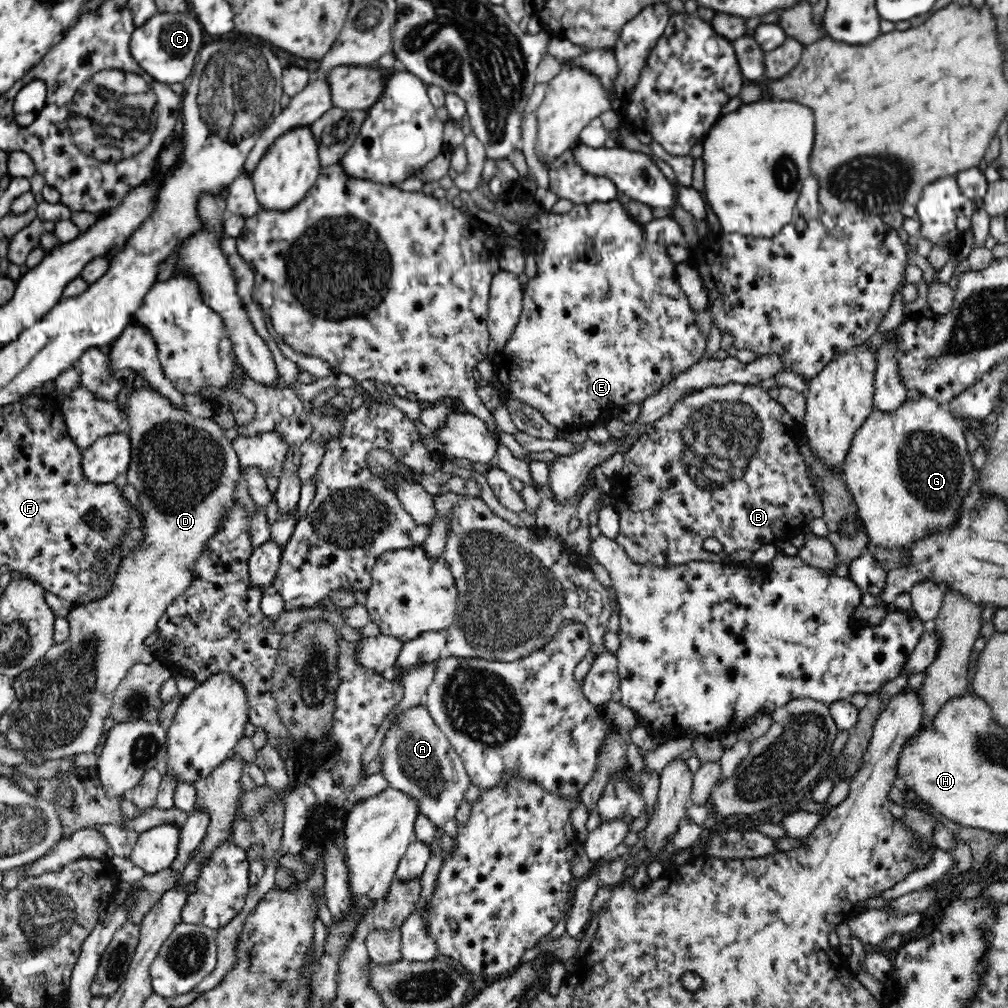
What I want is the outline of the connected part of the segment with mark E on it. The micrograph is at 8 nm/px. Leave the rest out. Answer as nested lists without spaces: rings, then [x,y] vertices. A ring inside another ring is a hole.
[[[618,198],[608,202],[590,202],[588,204],[573,204],[572,208],[564,214],[540,213],[537,219],[523,219],[519,222],[521,232],[527,239],[530,254],[534,255],[537,271],[536,276],[530,278],[523,288],[523,307],[519,323],[512,331],[511,337],[506,341],[504,348],[489,355],[492,359],[494,389],[498,392],[511,394],[522,404],[538,409],[544,418],[554,426],[566,424],[586,424],[598,422],[608,418],[614,410],[626,404],[642,402],[651,394],[660,391],[664,384],[670,383],[681,372],[688,370],[698,360],[704,358],[706,341],[700,329],[696,327],[694,319],[694,304],[687,299],[686,293],[677,281],[675,268],[677,263],[666,255],[666,246],[656,242],[644,241],[643,225],[638,224],[620,203]]]

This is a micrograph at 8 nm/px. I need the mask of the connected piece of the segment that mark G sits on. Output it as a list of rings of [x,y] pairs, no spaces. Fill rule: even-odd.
[[[921,396],[919,400],[906,399],[902,406],[898,407],[895,411],[880,411],[880,409],[873,410],[866,420],[856,429],[854,433],[851,447],[846,453],[846,458],[843,464],[843,473],[845,474],[845,483],[848,485],[848,491],[858,507],[858,517],[862,519],[864,527],[866,527],[866,533],[868,533],[869,545],[886,547],[886,549],[896,548],[902,549],[908,548],[914,541],[921,539],[924,535],[931,533],[932,531],[941,531],[947,529],[958,517],[956,514],[960,512],[960,504],[962,504],[962,498],[966,498],[969,493],[970,487],[973,483],[973,476],[975,470],[973,469],[973,459],[966,447],[966,437],[964,437],[965,427],[963,421],[960,418],[950,412],[948,407],[940,405],[938,401],[930,399],[928,397]]]

